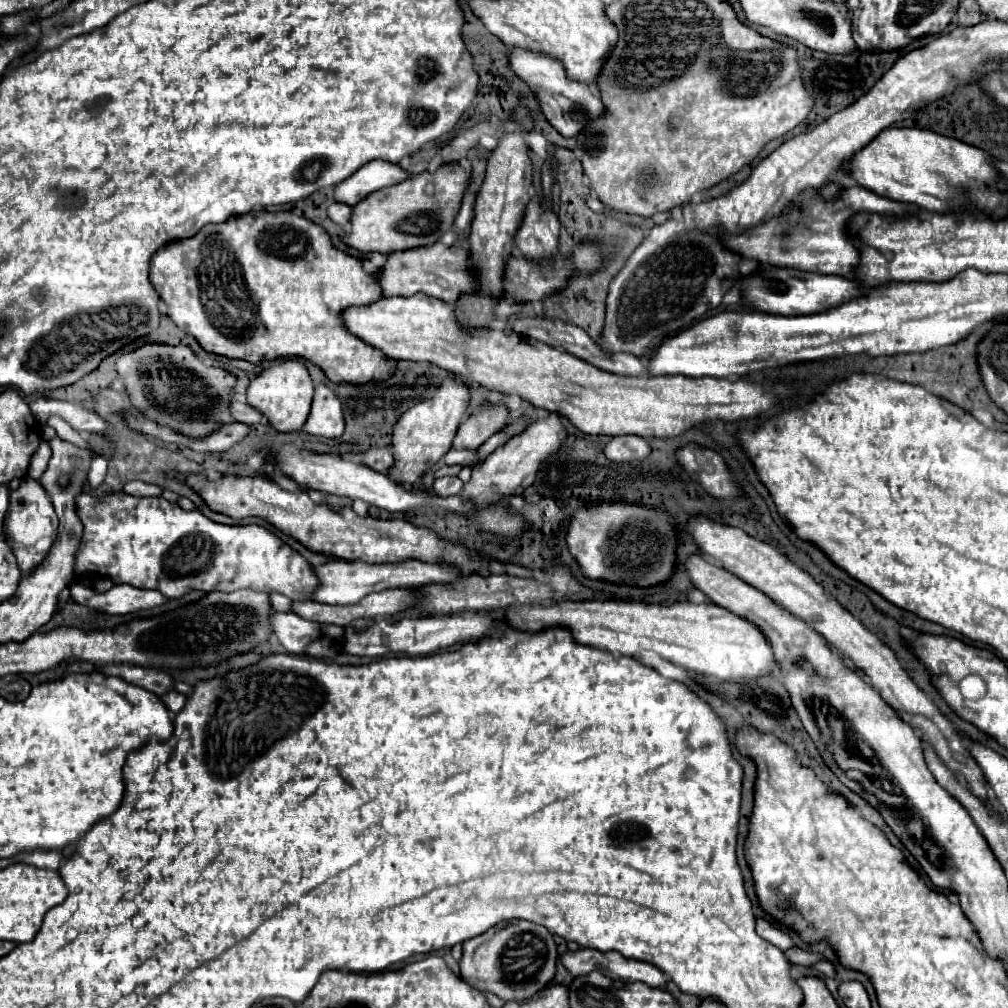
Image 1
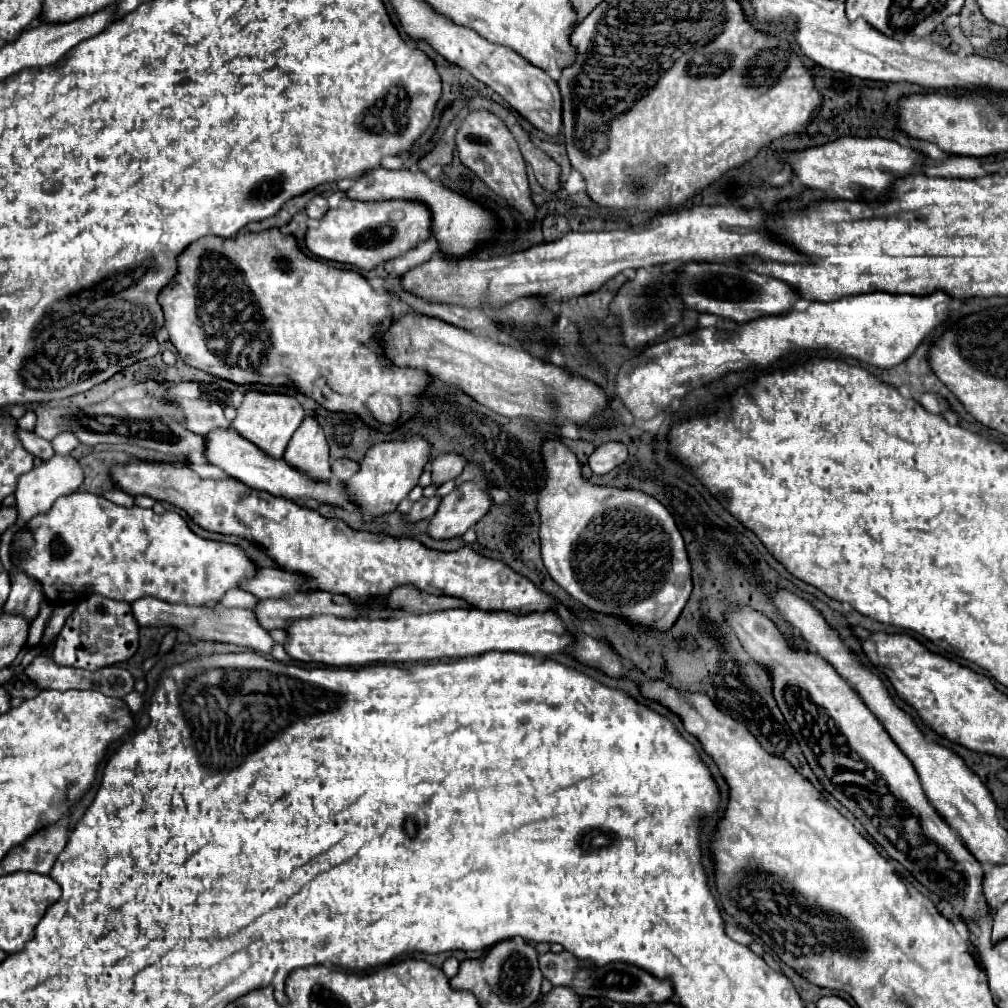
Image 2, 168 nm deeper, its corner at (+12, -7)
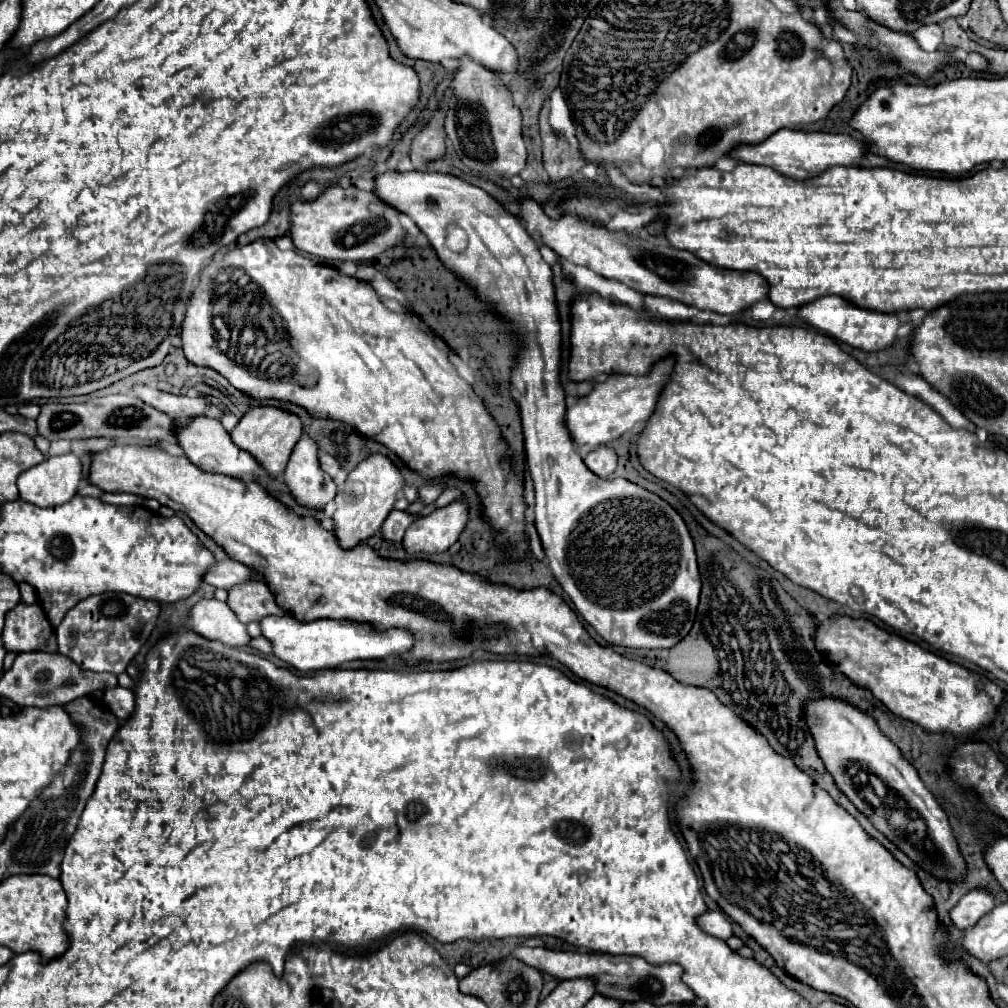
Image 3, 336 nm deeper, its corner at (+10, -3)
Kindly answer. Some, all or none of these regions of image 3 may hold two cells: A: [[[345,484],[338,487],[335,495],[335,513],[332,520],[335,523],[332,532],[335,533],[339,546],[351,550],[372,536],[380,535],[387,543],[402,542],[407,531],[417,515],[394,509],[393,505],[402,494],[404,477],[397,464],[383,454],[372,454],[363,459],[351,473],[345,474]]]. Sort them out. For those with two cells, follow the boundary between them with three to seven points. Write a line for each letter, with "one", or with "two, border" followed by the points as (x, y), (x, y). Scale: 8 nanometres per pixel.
A: two, border (394, 509), (382, 521), (377, 531), (378, 534)

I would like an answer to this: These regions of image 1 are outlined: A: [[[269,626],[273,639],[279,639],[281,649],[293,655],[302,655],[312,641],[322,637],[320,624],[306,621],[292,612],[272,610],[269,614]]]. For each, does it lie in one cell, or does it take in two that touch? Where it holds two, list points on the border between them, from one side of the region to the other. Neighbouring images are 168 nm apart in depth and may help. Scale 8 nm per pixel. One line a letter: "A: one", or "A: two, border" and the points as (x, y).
A: one

